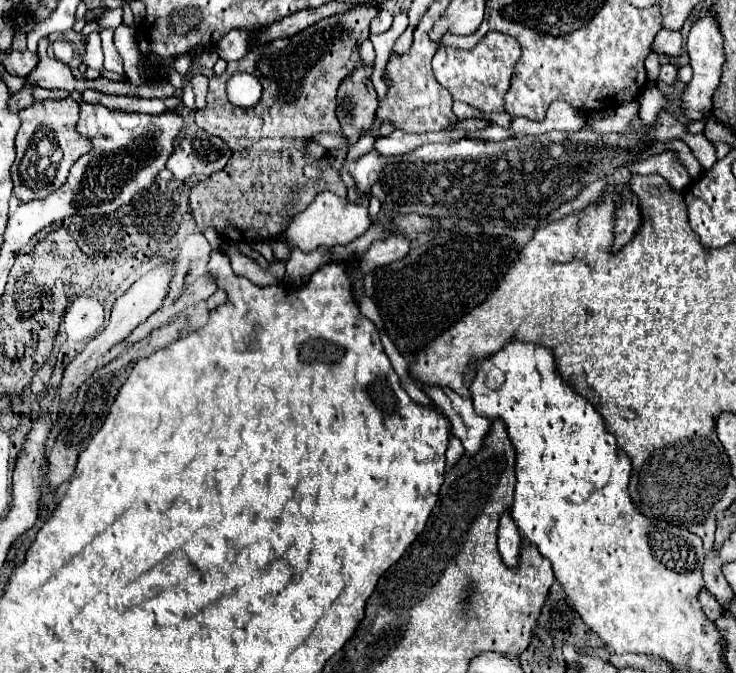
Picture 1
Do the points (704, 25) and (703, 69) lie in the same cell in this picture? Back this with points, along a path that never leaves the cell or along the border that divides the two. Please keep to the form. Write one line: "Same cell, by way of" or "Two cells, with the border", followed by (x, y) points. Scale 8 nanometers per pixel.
Same cell, by way of (702, 69)

